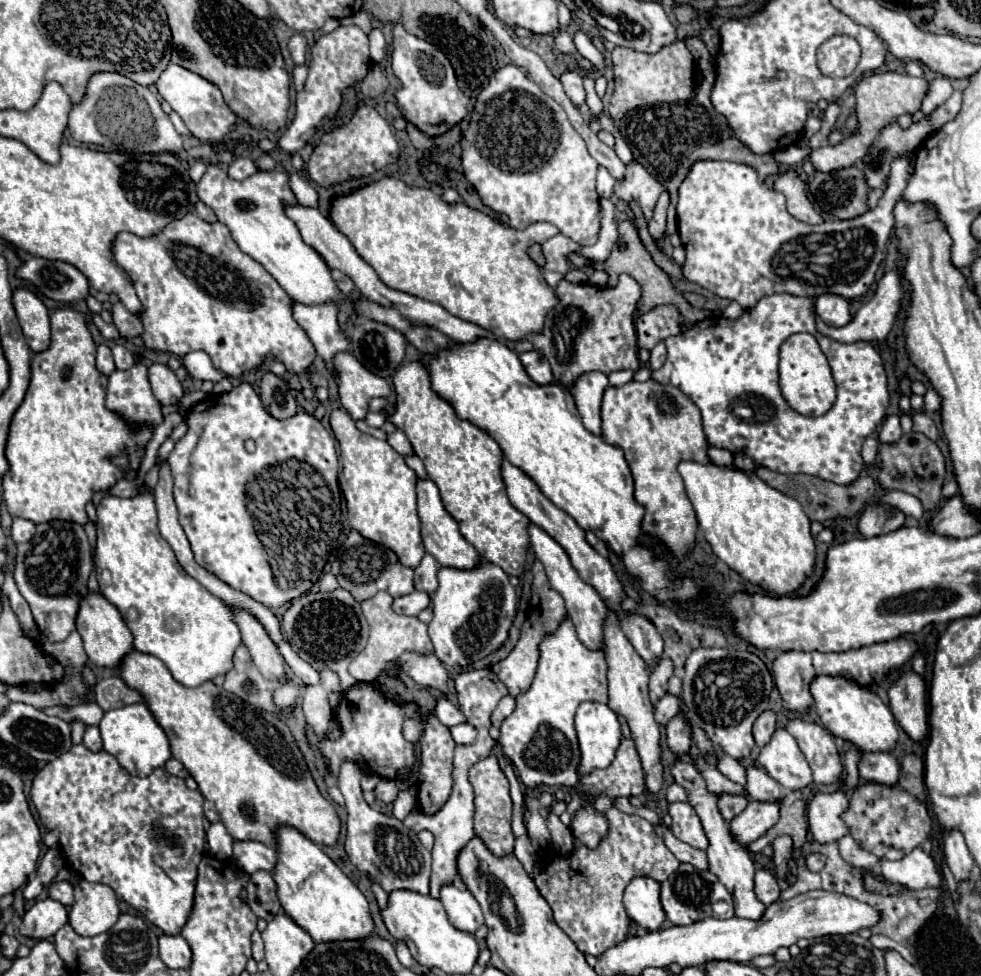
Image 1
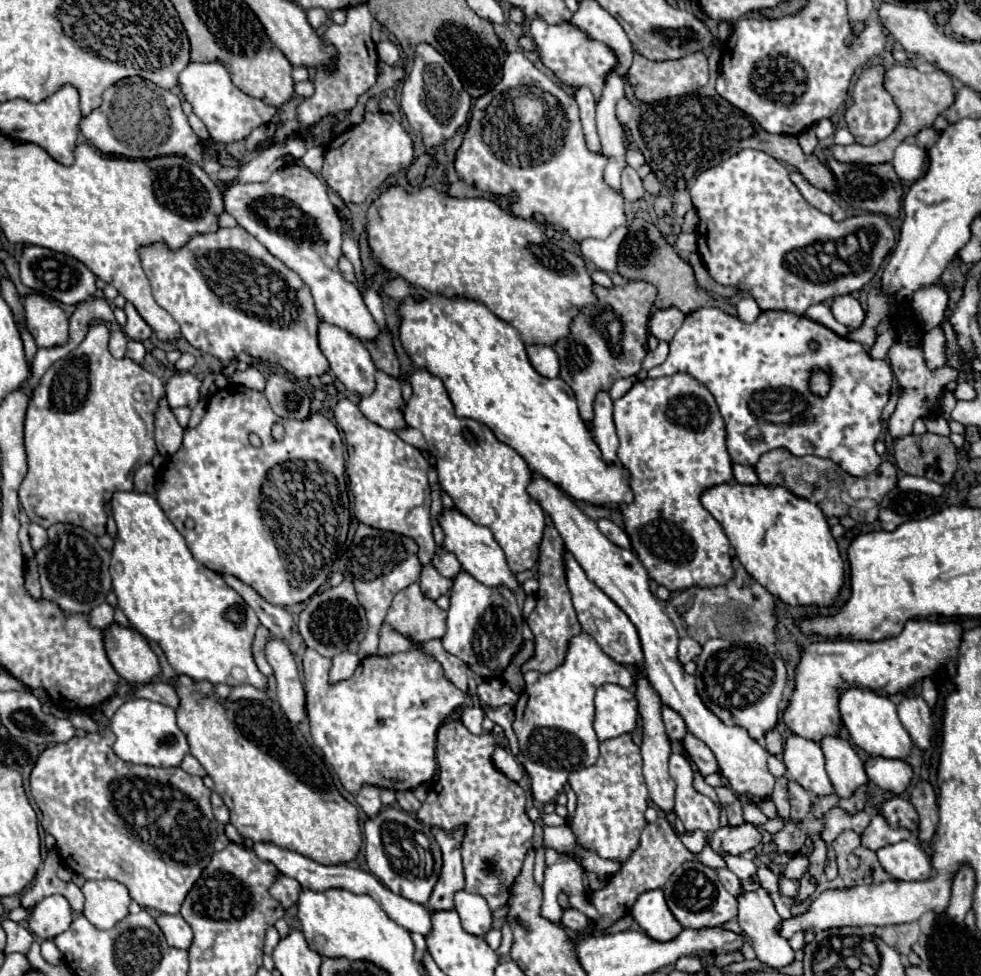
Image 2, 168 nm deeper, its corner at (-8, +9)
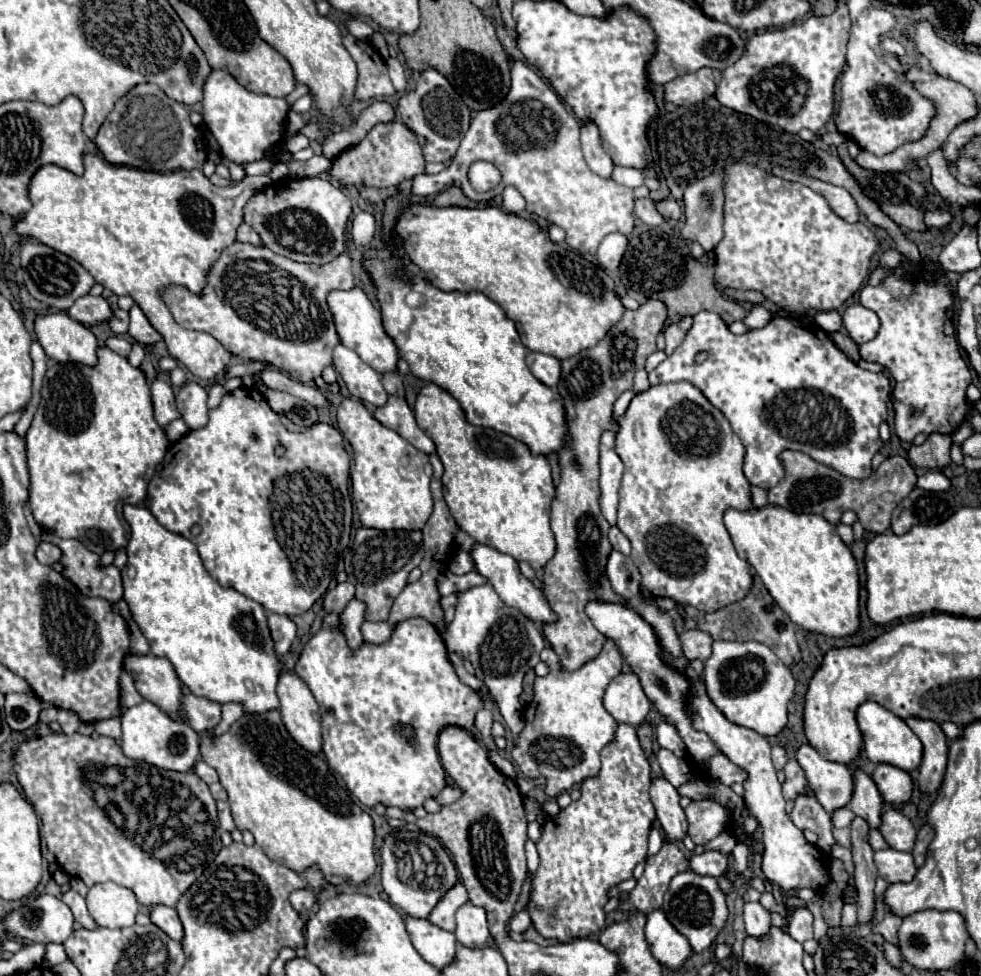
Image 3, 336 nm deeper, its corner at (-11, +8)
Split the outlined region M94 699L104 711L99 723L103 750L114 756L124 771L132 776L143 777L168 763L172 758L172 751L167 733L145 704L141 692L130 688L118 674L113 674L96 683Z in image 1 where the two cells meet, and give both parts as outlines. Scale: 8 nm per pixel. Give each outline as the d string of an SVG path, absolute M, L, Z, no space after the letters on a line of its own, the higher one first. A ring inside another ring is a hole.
M118 674L103 678L103 680L96 683L94 699L104 713L116 708L129 706L129 704L145 703L142 693L130 688Z
M139 702L104 713L99 723L103 750L114 756L124 771L132 776L148 776L156 768L163 767L172 758L171 745L164 729L147 704Z

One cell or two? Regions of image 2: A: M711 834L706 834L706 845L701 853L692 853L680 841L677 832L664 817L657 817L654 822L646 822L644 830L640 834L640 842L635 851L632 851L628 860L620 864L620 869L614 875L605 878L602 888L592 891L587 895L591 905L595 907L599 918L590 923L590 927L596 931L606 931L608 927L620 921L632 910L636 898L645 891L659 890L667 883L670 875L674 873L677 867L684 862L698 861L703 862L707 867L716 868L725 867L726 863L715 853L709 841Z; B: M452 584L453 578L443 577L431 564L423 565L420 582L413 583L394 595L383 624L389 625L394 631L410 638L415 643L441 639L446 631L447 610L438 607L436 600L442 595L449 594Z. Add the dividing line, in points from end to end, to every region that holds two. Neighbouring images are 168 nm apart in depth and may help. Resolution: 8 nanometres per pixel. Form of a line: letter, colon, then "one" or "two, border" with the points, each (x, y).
A: one
B: two, border (419, 583), (418, 586), (422, 592), (435, 602)

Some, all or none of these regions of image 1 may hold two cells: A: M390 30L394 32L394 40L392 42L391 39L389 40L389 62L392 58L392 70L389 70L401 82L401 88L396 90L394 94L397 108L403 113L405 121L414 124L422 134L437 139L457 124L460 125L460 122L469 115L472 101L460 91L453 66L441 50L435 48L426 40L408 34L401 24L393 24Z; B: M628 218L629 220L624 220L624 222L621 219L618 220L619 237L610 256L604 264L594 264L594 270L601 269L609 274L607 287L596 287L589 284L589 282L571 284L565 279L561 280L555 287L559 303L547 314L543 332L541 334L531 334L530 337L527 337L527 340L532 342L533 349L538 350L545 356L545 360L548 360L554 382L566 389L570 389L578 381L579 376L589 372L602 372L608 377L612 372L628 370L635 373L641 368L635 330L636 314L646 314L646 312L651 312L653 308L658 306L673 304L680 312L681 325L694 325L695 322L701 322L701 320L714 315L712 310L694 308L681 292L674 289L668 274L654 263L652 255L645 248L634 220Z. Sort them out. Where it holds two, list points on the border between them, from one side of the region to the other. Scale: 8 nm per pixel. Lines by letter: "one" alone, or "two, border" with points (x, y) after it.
A: one
B: two, border (607, 287), (615, 285), (622, 274), (633, 277), (641, 287), (636, 306), (638, 313)

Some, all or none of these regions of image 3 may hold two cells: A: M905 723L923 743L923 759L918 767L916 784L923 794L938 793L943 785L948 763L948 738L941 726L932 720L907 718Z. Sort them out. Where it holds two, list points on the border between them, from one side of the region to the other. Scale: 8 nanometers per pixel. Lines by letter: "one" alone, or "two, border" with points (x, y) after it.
A: one

